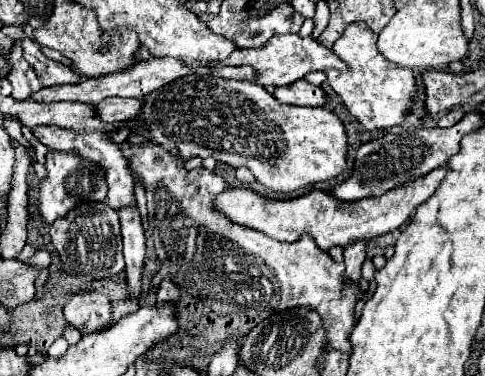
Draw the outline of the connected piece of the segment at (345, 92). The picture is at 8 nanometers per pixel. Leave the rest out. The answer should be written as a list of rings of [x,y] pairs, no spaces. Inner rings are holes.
[[[350,24],[332,48],[340,60],[344,60],[350,72],[326,70],[330,88],[342,98],[350,114],[366,130],[390,130],[400,126],[412,112],[416,100],[416,78],[408,68],[390,64],[376,48],[376,34],[368,32],[364,24]]]

